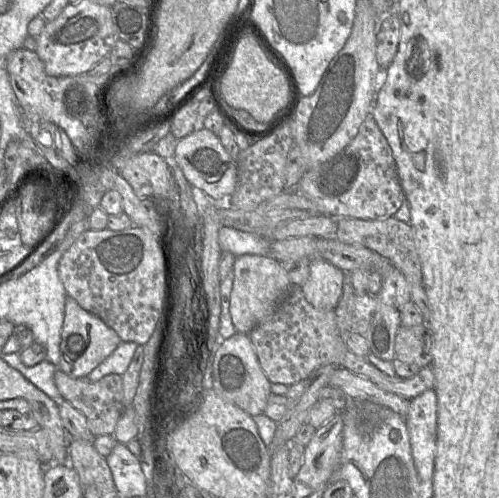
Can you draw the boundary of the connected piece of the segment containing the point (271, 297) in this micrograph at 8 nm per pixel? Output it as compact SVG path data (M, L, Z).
M268 255L238 256L233 265L233 272L230 314L237 332L248 334L255 326L272 316L293 285L282 264Z

